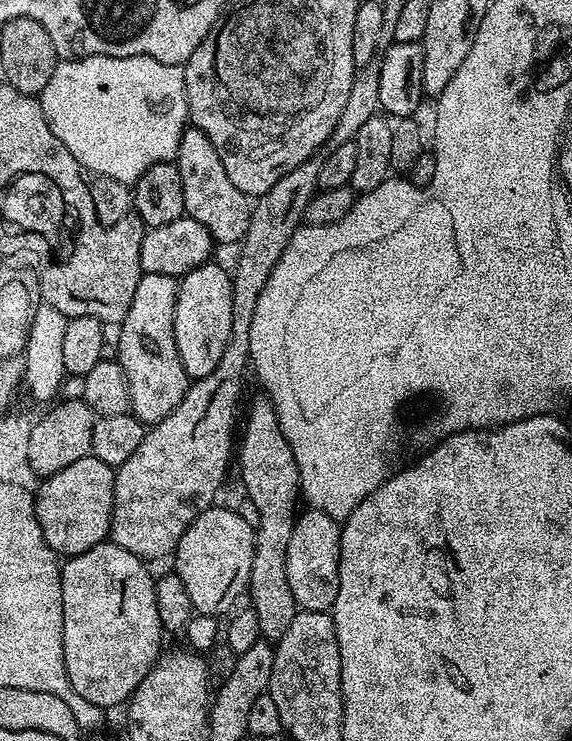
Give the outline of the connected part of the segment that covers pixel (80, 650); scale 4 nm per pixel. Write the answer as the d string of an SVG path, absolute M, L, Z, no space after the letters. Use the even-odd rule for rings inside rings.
M105 542L86 550L86 554L67 557L60 570L66 674L70 678L70 686L74 686L86 702L94 702L94 706L102 710L109 710L115 704L123 705L142 678L146 678L146 674L156 665L162 652L156 581L153 573L148 573L148 568L149 565L140 557L130 554L130 550Z

